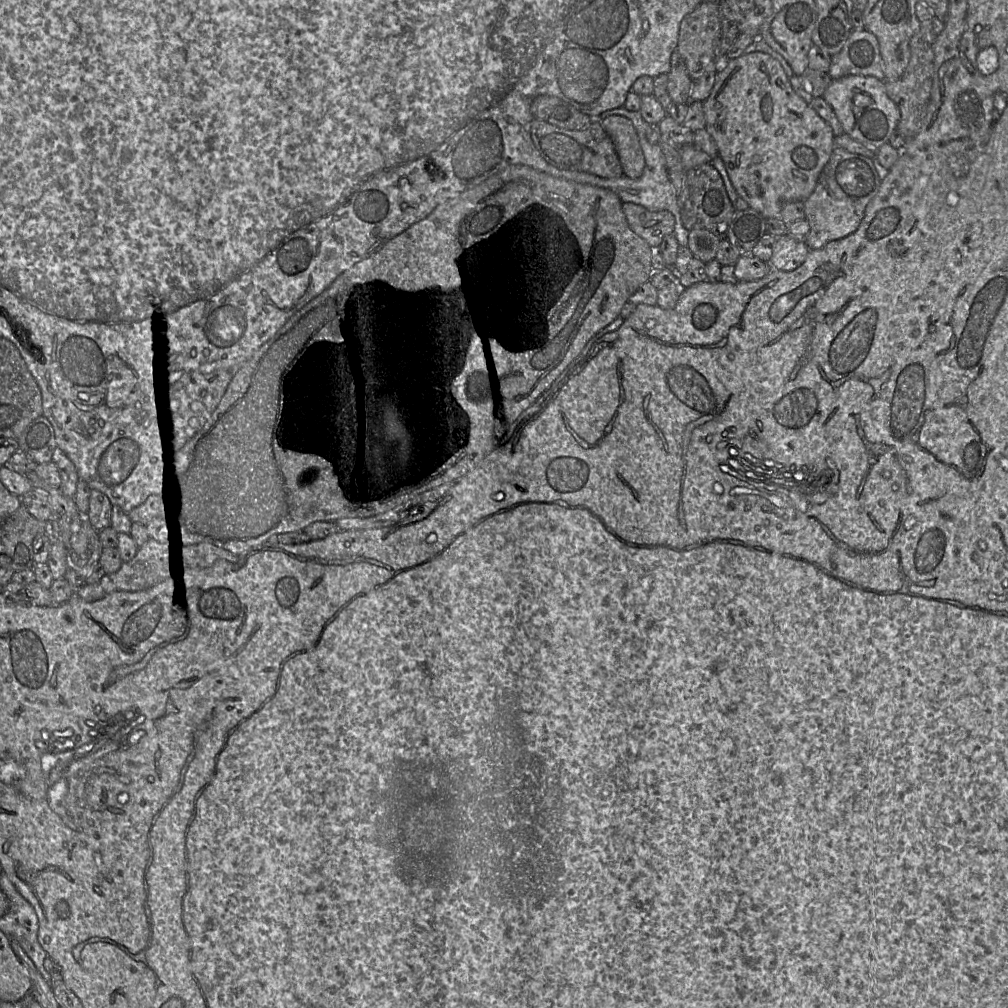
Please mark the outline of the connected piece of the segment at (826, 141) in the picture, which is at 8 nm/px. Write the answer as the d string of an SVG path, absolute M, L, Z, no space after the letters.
M754 51L744 53L737 58L727 60L726 57L718 57L716 59L717 74L716 81L708 98L703 101L705 115L705 129L711 135L716 143L718 155L722 158L728 176L733 184L737 194L742 197L750 208L759 212L765 219L780 218L781 211L786 202L795 200L805 201L815 189L819 175L830 159L834 149L834 134L830 125L811 107L810 103L806 102L793 89L790 79L786 75L781 63L771 55Z

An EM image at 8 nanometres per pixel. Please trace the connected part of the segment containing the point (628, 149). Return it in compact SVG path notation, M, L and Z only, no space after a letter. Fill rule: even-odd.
M609 115L601 118L601 124L613 141L622 166L622 175L640 177L645 167L645 157L632 121L625 116Z

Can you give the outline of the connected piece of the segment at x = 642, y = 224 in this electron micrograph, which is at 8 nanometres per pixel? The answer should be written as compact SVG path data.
M622 202L622 209L631 229L654 249L665 235L674 232L675 218L667 210L649 211L633 202Z

